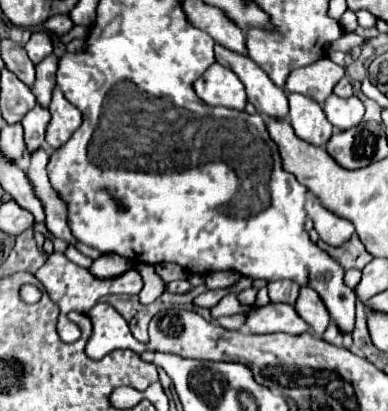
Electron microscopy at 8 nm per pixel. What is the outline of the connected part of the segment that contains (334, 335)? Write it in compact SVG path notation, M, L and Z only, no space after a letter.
M331 320L322 338L332 344L341 345L342 335L335 325L335 321Z

